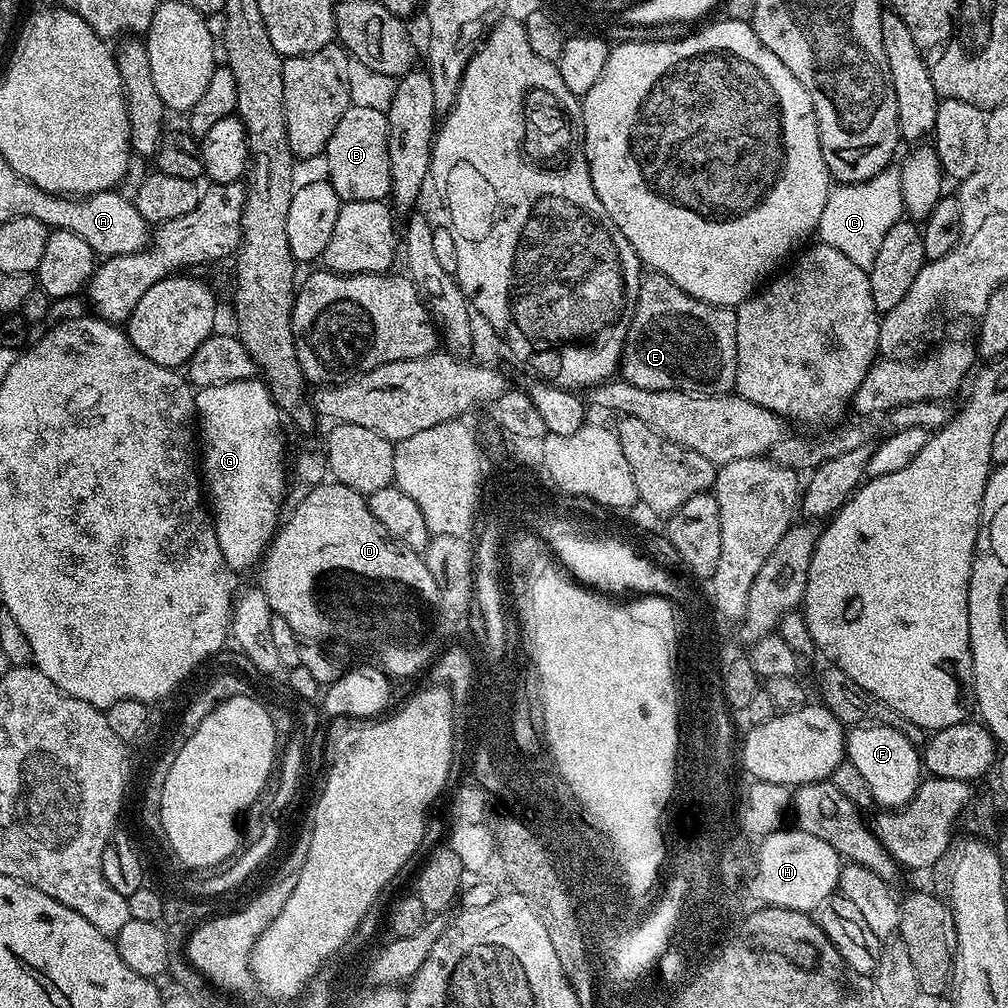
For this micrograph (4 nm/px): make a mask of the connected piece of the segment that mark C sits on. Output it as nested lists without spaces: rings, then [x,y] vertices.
[[[889,166],[866,182],[829,187],[820,219],[818,240],[846,254],[854,266],[867,270],[874,266],[874,258],[878,258],[878,250],[890,226],[894,226],[894,222],[898,222],[904,215],[900,170],[899,167]]]

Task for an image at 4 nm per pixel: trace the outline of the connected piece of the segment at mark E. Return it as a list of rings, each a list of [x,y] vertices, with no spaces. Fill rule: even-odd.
[[[649,271],[641,279],[630,330],[620,355],[619,375],[643,390],[674,390],[701,396],[728,394],[736,386],[736,313],[686,294],[661,272]]]

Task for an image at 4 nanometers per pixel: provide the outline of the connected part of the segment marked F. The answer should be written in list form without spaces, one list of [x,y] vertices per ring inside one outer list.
[[[888,724],[856,726],[846,736],[846,759],[866,778],[873,801],[884,810],[901,809],[914,798],[922,779],[922,756],[917,745]]]

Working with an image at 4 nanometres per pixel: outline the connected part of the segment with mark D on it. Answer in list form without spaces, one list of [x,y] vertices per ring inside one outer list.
[[[335,482],[315,485],[305,492],[308,493],[297,502],[296,509],[289,516],[287,513],[286,519],[277,527],[276,535],[264,553],[258,580],[273,613],[286,618],[297,636],[308,642],[320,642],[320,624],[324,624],[324,620],[316,616],[316,608],[312,608],[312,600],[308,600],[308,584],[312,584],[312,576],[316,576],[320,568],[332,568],[332,564],[340,564],[340,568],[356,568],[356,572],[368,572],[368,576],[396,576],[396,580],[408,580],[408,584],[416,584],[416,588],[420,588],[420,592],[424,592],[428,600],[432,600],[432,596],[440,596],[438,582],[434,582],[430,570],[426,570],[423,555],[399,544],[388,533],[386,526],[382,526],[382,522],[378,522],[378,518],[370,514],[365,493]]]

